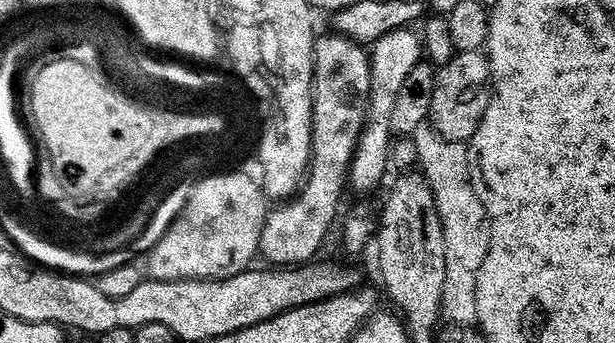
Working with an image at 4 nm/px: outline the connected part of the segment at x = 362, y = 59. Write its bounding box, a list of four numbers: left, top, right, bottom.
[259,32,371,266]

